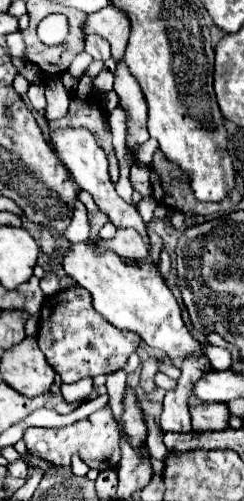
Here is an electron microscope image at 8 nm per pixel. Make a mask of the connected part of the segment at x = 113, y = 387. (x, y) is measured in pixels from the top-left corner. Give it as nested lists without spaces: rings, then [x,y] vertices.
[[[120,369],[120,371],[112,373],[112,375],[108,375],[106,387],[108,387],[108,397],[110,397],[108,405],[112,407],[114,417],[122,427],[122,419],[120,417],[122,417],[122,393],[124,393],[124,387],[126,387],[126,373]]]

